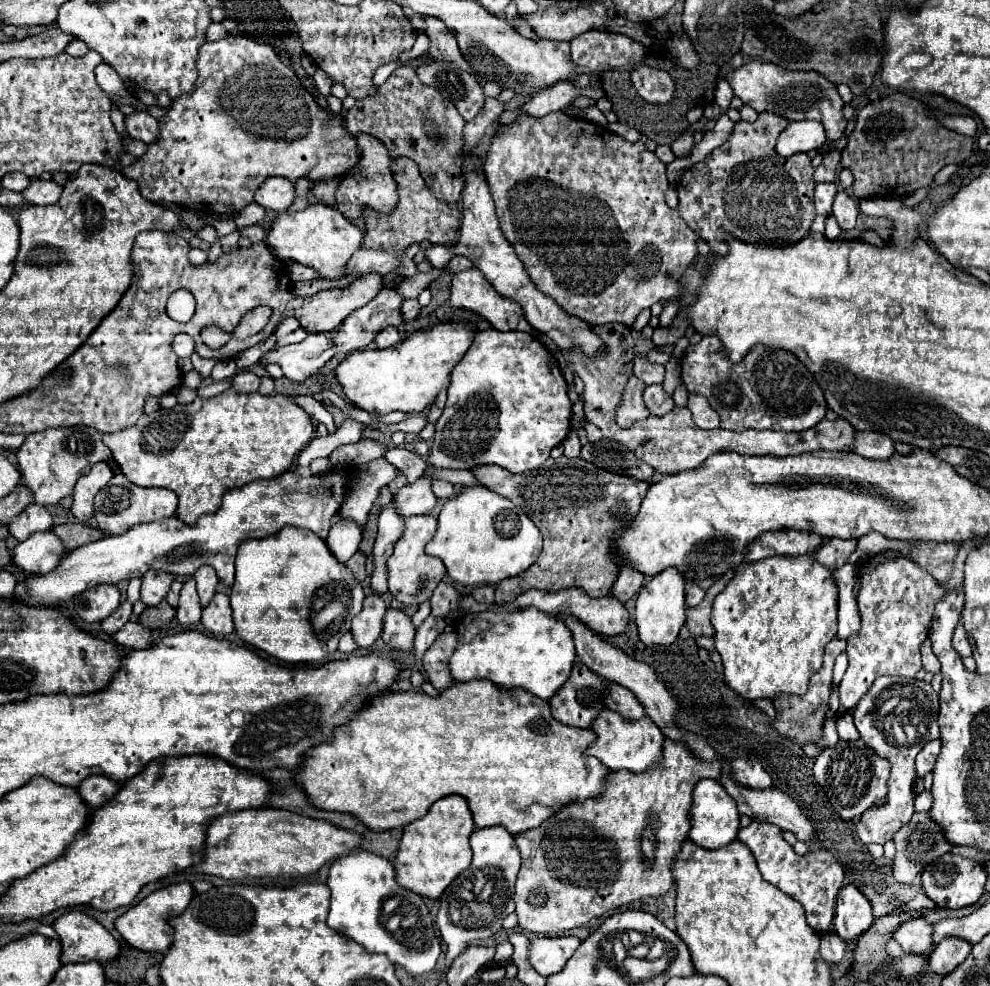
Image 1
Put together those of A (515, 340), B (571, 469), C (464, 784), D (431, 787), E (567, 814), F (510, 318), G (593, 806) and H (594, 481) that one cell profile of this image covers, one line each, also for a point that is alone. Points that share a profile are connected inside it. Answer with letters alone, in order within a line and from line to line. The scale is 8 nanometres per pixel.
A
B H
C D
E G
F

